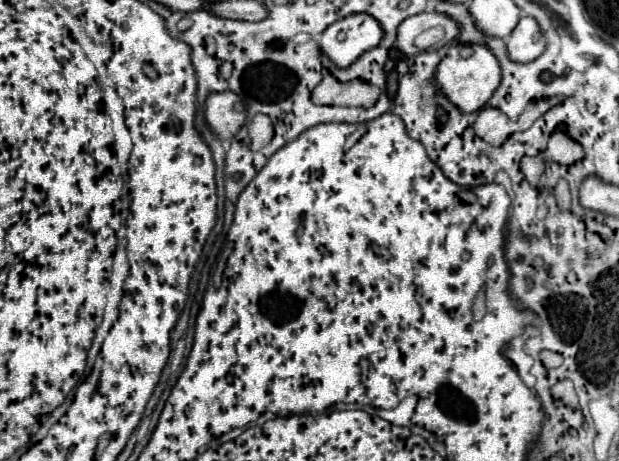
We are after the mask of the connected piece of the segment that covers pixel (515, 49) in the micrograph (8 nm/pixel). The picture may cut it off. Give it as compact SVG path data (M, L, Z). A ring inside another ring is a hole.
M522 16L518 26L512 30L506 46L508 46L508 56L512 60L518 60L518 62L536 60L546 50L540 24L532 16Z

